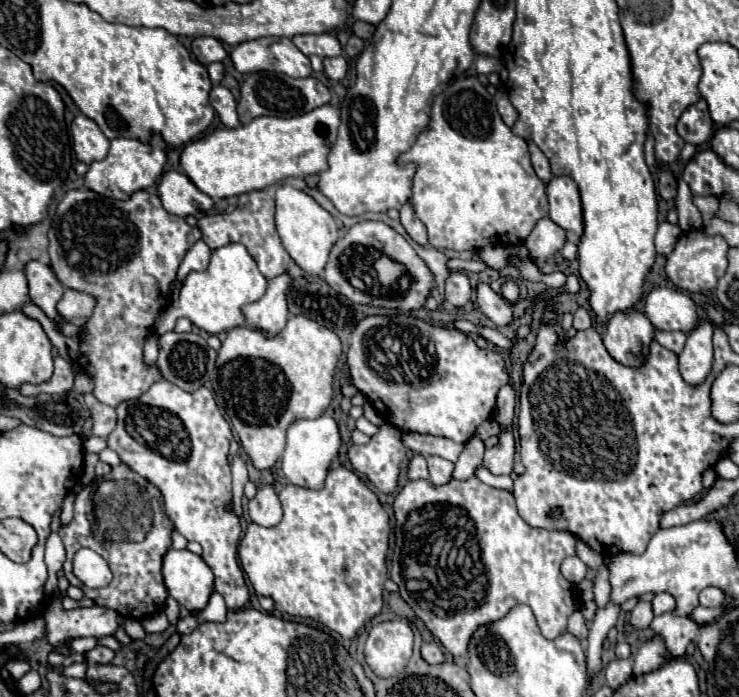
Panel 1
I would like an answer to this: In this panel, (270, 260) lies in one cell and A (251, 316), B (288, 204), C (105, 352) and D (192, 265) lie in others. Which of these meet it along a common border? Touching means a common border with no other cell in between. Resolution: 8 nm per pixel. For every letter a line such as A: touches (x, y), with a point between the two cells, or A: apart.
A: touches (277, 275)
B: touches (277, 231)
C: touches (200, 231)
D: touches (206, 244)

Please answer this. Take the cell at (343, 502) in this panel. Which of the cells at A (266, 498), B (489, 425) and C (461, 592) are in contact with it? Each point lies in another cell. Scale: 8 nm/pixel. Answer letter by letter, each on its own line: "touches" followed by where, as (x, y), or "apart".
A: touches (278, 522)
B: apart
C: touches (391, 534)

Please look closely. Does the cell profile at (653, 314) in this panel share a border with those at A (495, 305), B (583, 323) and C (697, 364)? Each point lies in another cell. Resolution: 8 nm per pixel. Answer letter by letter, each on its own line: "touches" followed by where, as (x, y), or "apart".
A: apart
B: apart
C: touches (694, 328)

